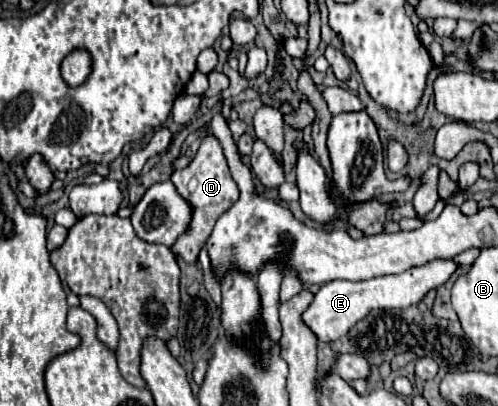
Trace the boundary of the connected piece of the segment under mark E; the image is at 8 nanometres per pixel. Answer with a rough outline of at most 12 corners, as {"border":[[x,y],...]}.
{"border":[[457,263],[325,283],[303,321],[335,341],[373,309],[403,309],[443,285]]}

